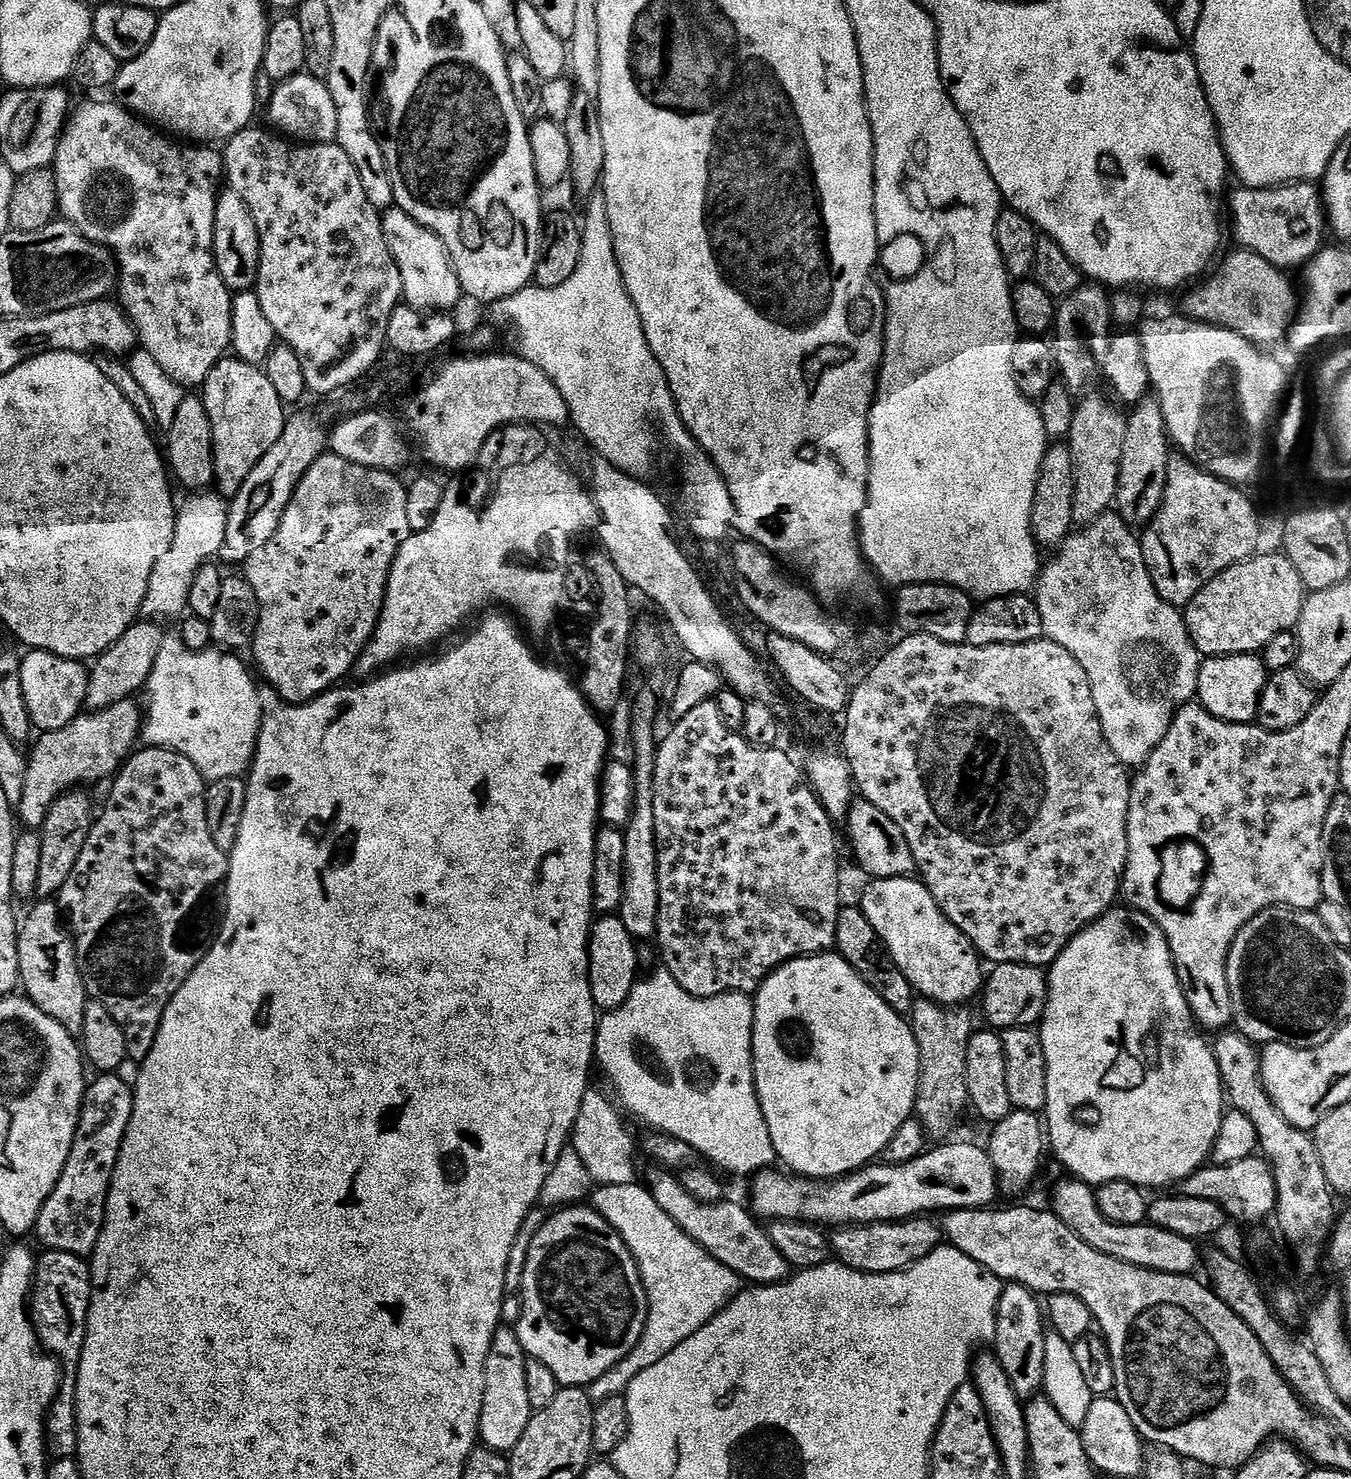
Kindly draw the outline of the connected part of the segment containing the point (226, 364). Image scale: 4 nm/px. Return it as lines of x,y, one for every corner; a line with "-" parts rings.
225,358
212,367
202,385
202,399
212,431
216,467
214,488
221,497
231,498
242,490
242,482
250,478
250,470
258,466
266,450
270,450
270,446
282,438
286,405
278,398
263,367
247,364
237,358

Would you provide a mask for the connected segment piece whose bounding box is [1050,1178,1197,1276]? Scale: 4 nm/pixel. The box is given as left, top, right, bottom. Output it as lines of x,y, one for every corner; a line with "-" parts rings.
1067,1179
1053,1190
1050,1208
1067,1228
1074,1230
1074,1234
1078,1234
1078,1238
1086,1242
1086,1246
1110,1258
1121,1260
1130,1266
1145,1268
1151,1272
1187,1276
1197,1271
1195,1269
1197,1245
1193,1241
1182,1238
1178,1234
1170,1234
1168,1230
1153,1228
1147,1222
1138,1226
1112,1224
1098,1210
1095,1191
1083,1180

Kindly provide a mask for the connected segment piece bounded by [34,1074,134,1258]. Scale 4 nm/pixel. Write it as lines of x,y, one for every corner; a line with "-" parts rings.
100,1074
95,1078
97,1080
93,1084
91,1081
84,1089
84,1105
80,1108
80,1121
76,1127
76,1137
72,1143
70,1158
66,1158
66,1166
50,1198
46,1198
34,1229
34,1236
45,1244
43,1246
45,1249
74,1254
81,1258
91,1257
100,1232
104,1229
104,1211
108,1209
108,1191
112,1185
112,1175
134,1110
134,1088
129,1081
127,1084
120,1074

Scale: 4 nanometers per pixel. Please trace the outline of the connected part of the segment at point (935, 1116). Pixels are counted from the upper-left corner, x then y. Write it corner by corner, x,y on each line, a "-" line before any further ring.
913,999
910,1023
918,1042
920,1077
916,1091
915,1119
929,1137
948,1138
952,1127
960,1120
964,1107
969,1107
966,1086
966,1046
974,1031
972,1016
964,1006
945,1006
932,1000

